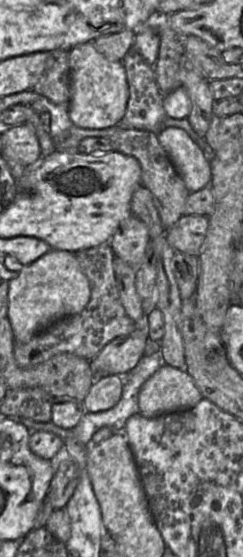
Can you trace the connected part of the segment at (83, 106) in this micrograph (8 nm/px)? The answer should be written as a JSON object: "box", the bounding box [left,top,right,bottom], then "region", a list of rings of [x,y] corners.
{"box":[68,42,129,130],"region":[[[92,42],[78,44],[69,52],[69,85],[68,113],[76,127],[99,130],[116,126],[121,122],[129,100],[126,70],[122,62],[108,60],[97,51]]]}

